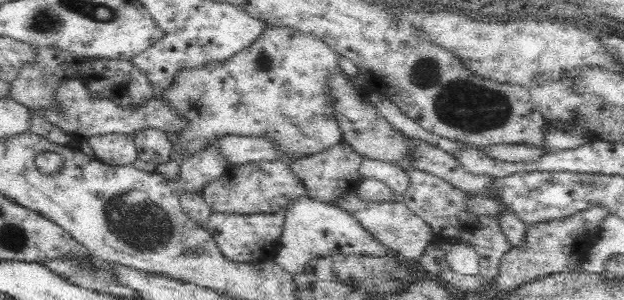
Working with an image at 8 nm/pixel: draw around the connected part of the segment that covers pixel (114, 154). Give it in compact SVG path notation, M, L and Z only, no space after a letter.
M97 135L87 139L93 158L112 167L125 166L138 158L133 135Z

